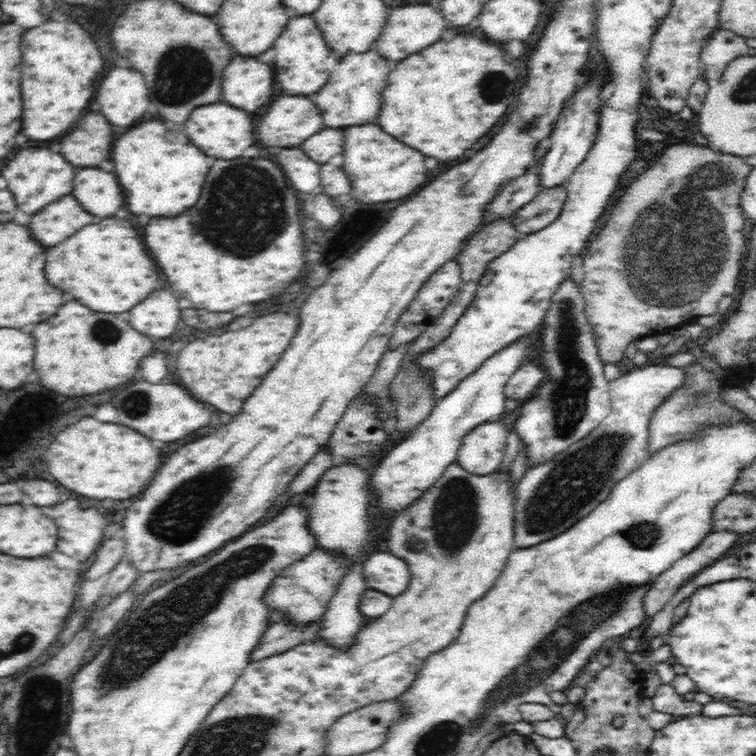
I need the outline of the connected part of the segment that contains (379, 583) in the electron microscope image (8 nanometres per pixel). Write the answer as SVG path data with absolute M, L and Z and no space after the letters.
M376 551L367 557L363 566L368 588L374 588L388 596L402 594L410 582L406 562L392 553Z

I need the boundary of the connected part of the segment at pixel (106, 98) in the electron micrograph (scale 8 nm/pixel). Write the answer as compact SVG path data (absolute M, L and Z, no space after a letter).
M114 66L100 82L96 102L110 124L134 124L146 114L150 102L144 76L138 70Z

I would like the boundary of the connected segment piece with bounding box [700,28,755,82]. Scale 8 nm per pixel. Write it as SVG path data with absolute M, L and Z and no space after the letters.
M716 29L708 38L709 44L704 45L700 52L700 61L704 63L701 76L709 82L718 80L734 58L755 53L746 42L746 38L728 29Z

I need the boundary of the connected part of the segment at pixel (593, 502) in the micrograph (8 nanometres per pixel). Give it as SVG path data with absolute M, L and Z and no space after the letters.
M646 366L646 368L639 368L637 370L628 372L621 375L609 382L610 398L611 398L611 411L608 413L608 417L589 435L589 437L583 438L582 440L571 444L562 453L555 454L550 460L546 462L534 465L530 467L524 476L516 484L516 500L514 502L514 546L516 549L530 548L531 546L536 546L541 542L547 541L550 538L554 538L556 535L566 532L569 528L572 528L581 518L584 518L587 514L590 514L600 504L611 492L611 488L617 483L621 478L628 476L628 473L635 471L643 462L647 459L648 454L648 436L649 427L652 418L654 417L654 412L666 398L674 392L677 388L680 388L686 380L686 371L682 368L674 368L674 366Z

